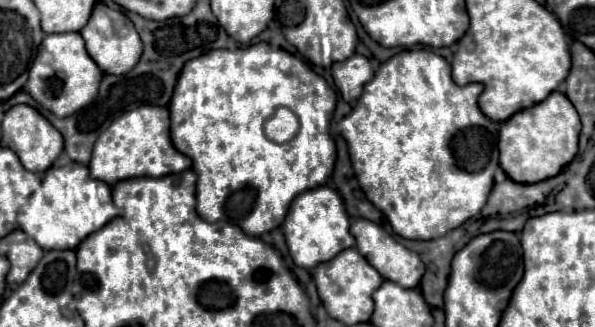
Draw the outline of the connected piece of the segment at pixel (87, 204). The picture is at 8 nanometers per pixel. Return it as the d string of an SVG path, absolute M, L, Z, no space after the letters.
M70 162L64 166L52 166L50 170L38 176L40 176L40 186L28 196L26 204L18 208L18 214L16 214L18 228L16 229L24 230L30 238L34 238L42 246L42 250L74 250L88 234L100 230L106 222L110 222L120 214L120 210L112 202L110 186L106 182L98 182L90 178L88 166L84 164Z

